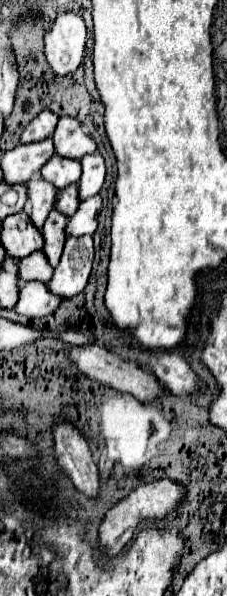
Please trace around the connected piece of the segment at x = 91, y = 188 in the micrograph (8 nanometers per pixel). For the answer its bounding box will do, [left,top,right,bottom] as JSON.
[79,153,107,199]

